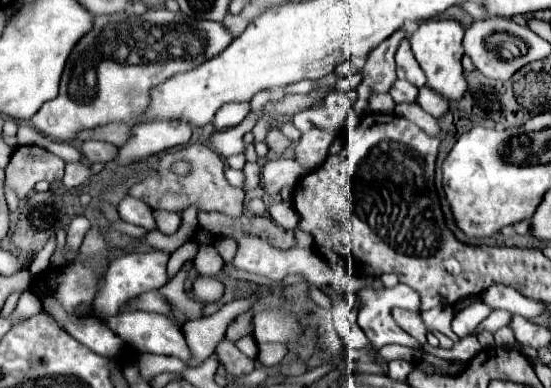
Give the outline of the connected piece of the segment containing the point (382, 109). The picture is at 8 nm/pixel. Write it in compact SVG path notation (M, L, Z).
M375 91L367 99L367 103L369 103L369 109L375 111L375 113L393 113L393 109L395 109L395 101L389 93L377 93Z

